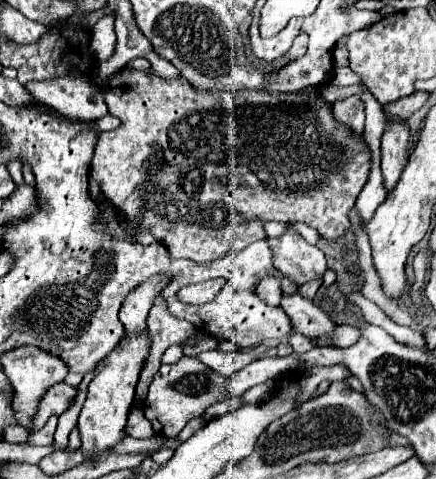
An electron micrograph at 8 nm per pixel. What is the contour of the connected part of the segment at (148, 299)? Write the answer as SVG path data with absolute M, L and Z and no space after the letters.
M150 279L142 285L138 285L124 301L120 309L120 321L124 325L125 332L130 335L136 335L146 328L148 311L158 297L158 293L166 287L166 279Z

